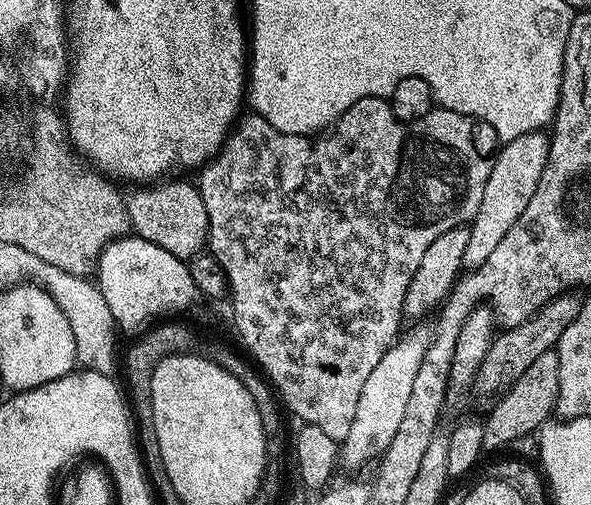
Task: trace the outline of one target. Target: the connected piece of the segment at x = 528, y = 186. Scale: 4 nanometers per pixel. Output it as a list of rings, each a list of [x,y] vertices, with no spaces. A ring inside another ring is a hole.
[[[524,133],[506,142],[497,151],[487,187],[483,187],[483,203],[479,203],[479,211],[468,226],[466,262],[480,263],[492,251],[495,243],[499,243],[499,239],[503,239],[503,235],[516,223],[523,213],[523,207],[527,207],[531,201],[531,195],[535,195],[535,187],[548,158],[549,140],[543,133]]]

